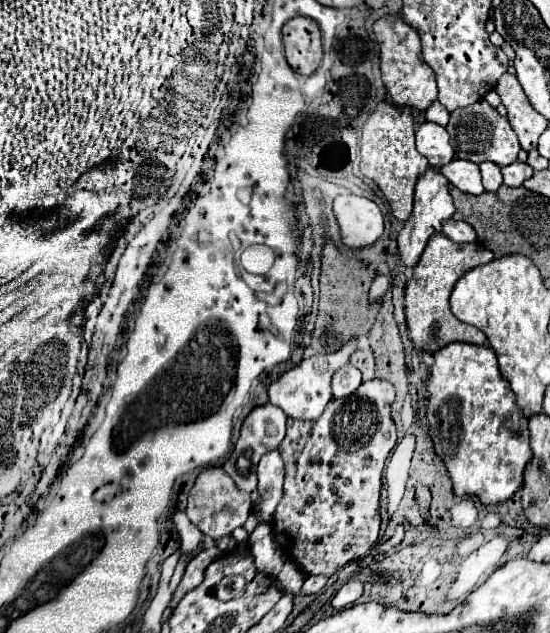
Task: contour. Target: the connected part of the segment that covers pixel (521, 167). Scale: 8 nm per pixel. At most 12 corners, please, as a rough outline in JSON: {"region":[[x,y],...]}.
{"region":[[525,162],[501,168],[503,182],[511,188],[521,186],[533,176]]}

